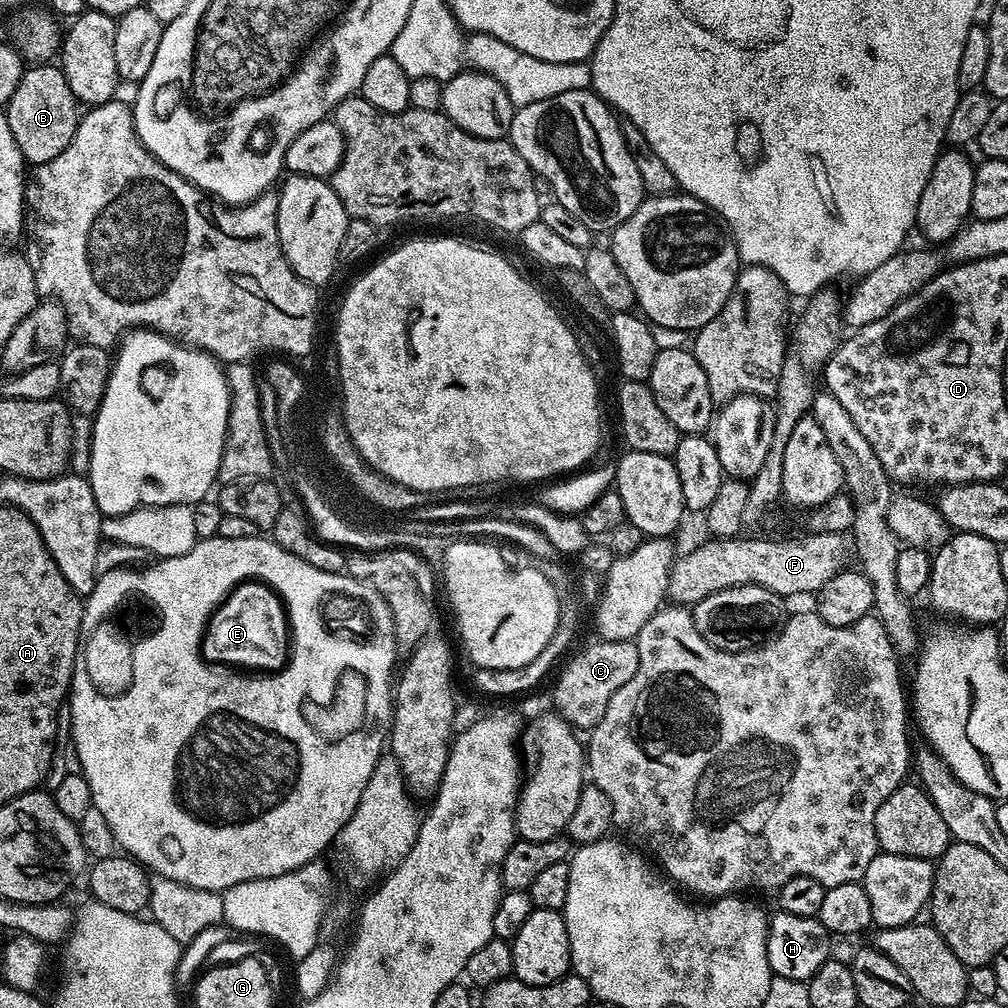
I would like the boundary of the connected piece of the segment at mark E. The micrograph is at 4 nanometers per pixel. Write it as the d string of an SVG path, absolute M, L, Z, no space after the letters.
M263 582L237 584L228 593L228 599L212 613L202 641L205 660L221 666L239 666L244 670L275 669L276 660L283 661L289 652L290 621L285 605Z

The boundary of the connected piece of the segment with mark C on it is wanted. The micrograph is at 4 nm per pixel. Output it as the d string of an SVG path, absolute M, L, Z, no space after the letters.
M601 640L588 644L577 656L567 657L568 665L560 672L552 688L552 704L555 715L561 716L573 729L591 730L606 714L610 698L634 678L638 671L638 646L635 640Z

